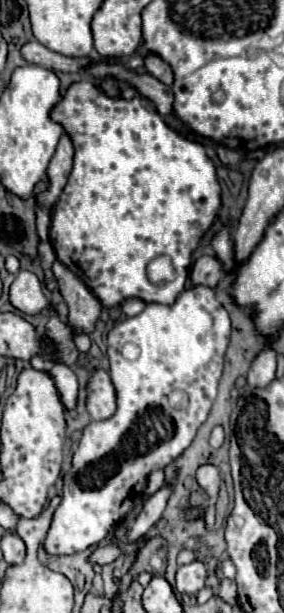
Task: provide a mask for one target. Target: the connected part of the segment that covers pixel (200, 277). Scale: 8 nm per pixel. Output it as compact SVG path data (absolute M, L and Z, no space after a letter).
M202 255L194 267L192 267L192 285L208 285L208 287L216 287L218 281L224 277L224 265L218 261L218 257L214 255Z

